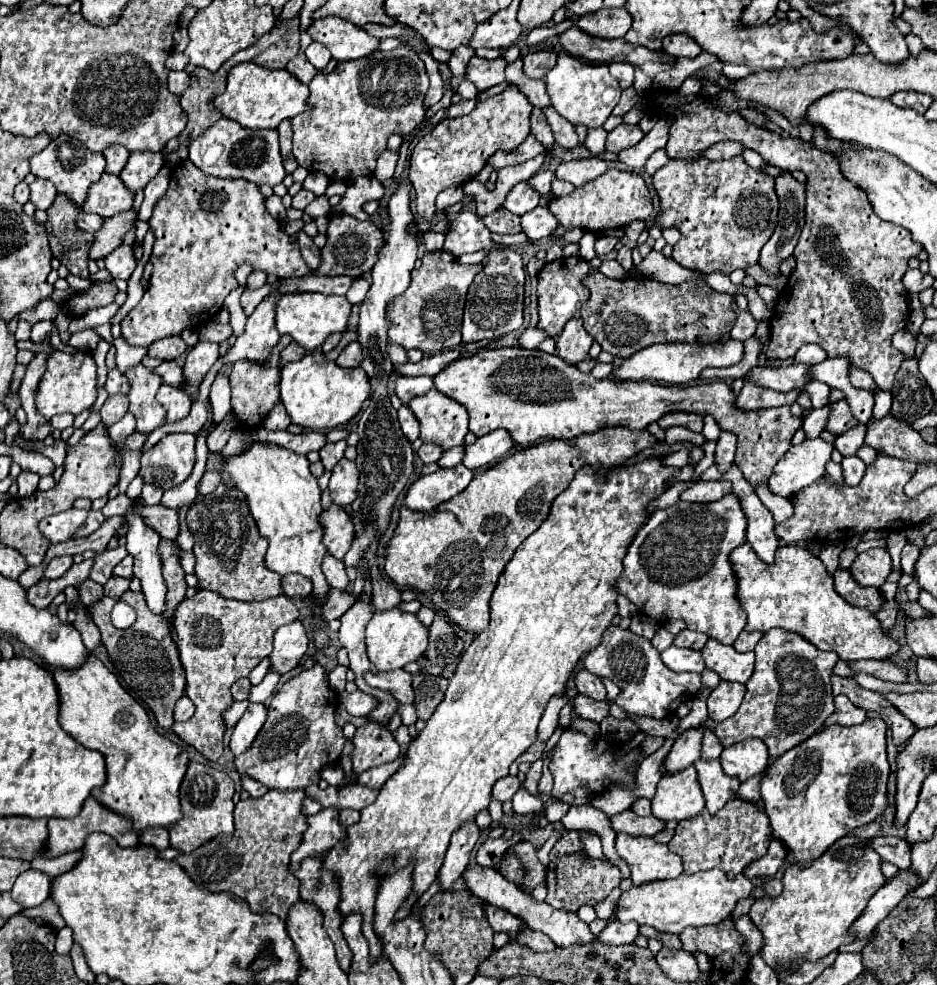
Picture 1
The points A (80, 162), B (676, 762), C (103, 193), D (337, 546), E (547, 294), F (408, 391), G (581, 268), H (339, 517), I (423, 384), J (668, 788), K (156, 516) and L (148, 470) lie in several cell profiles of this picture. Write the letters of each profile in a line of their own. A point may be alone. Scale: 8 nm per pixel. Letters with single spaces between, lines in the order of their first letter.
A
B
C
D H
E G
F I
J
K
L

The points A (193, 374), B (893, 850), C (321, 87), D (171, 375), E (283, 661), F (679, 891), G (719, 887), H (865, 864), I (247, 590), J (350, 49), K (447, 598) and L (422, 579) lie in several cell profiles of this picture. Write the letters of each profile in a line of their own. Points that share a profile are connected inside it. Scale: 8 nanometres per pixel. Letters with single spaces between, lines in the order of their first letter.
A
B
C
D
E
F G
H
I
J
K L

